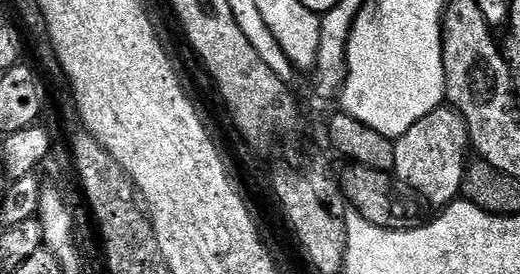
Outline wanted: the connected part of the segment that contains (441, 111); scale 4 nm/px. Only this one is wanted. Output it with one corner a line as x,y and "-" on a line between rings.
442,105
435,108
431,113
427,113
427,117
415,121
415,125
411,125
411,129
407,129
407,133
403,133
395,140
395,161
392,174
398,184
406,183
415,194
422,195
431,206
437,207
436,209
444,209
461,195
461,186
467,166
465,154
470,154
470,151
468,127
465,124
464,117
453,107

